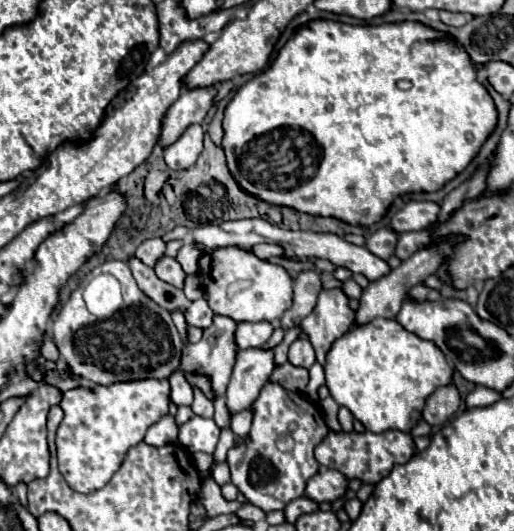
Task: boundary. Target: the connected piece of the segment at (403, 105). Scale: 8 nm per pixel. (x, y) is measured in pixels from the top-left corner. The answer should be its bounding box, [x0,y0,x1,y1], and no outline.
[222,19,498,227]

